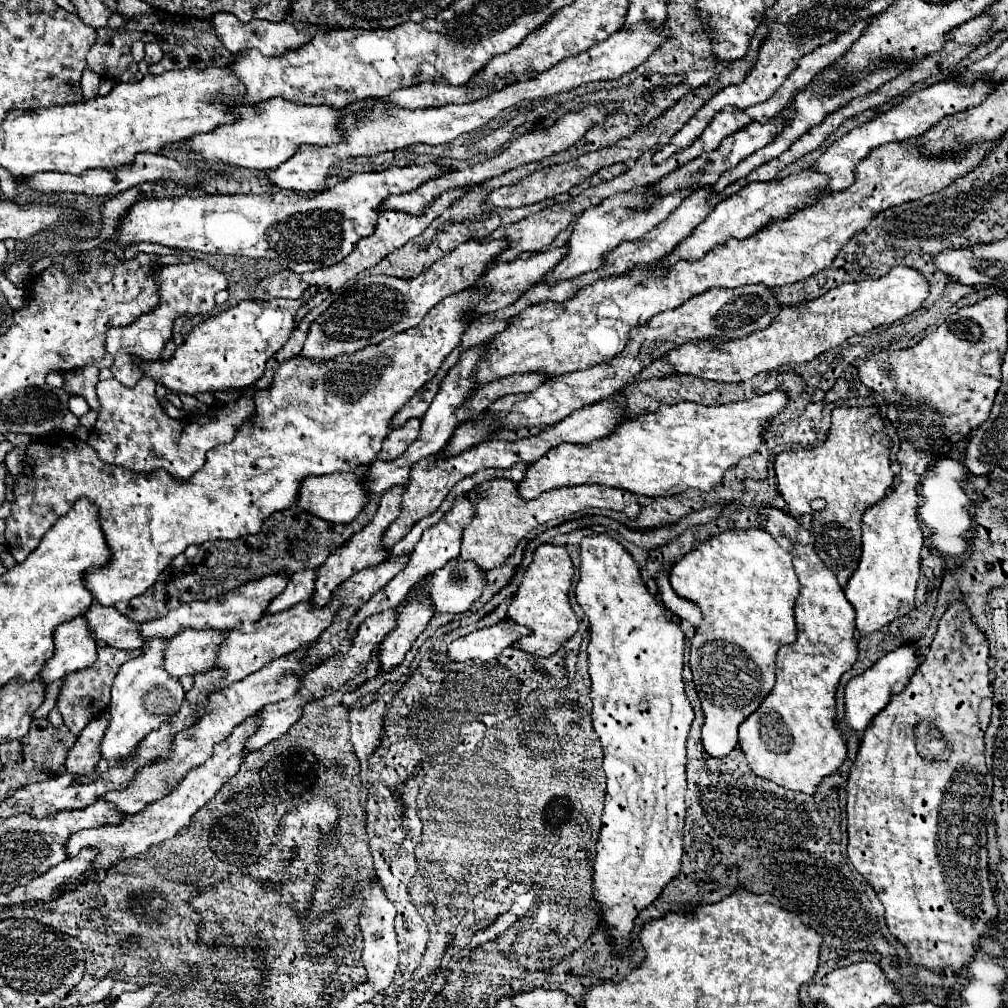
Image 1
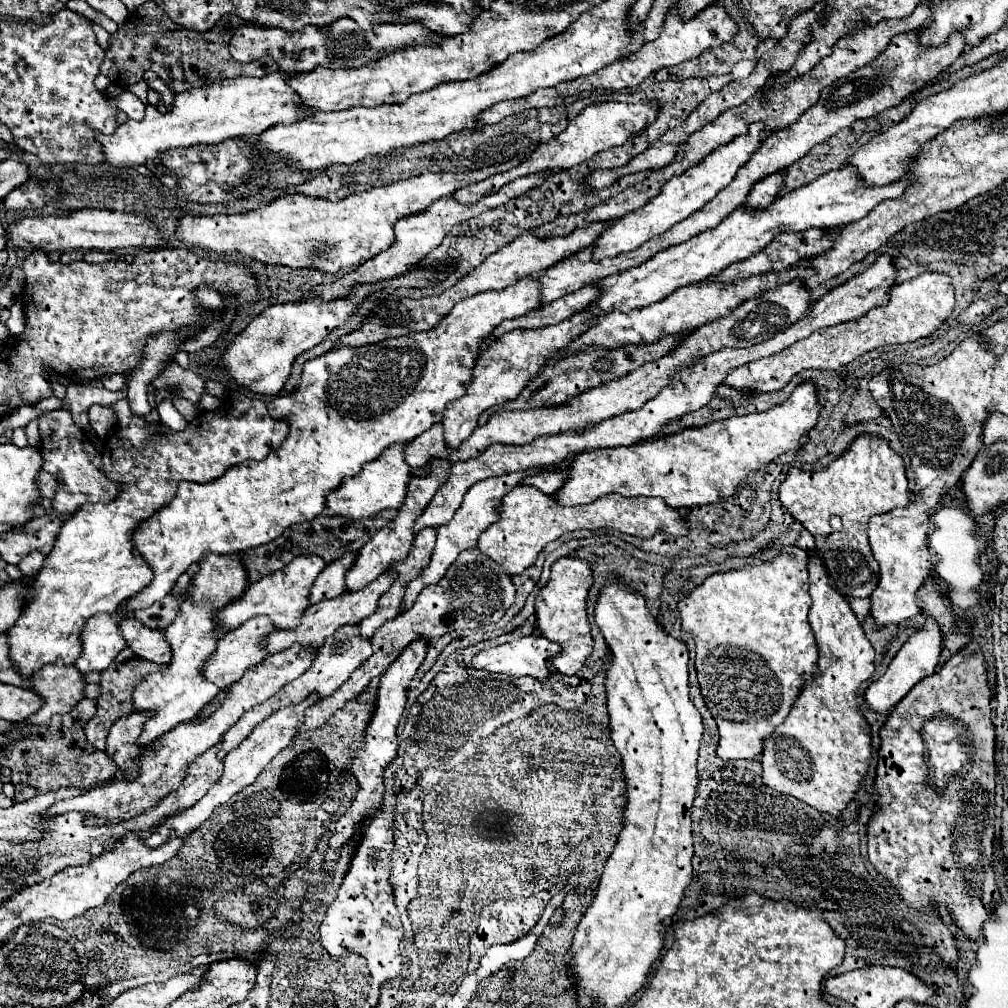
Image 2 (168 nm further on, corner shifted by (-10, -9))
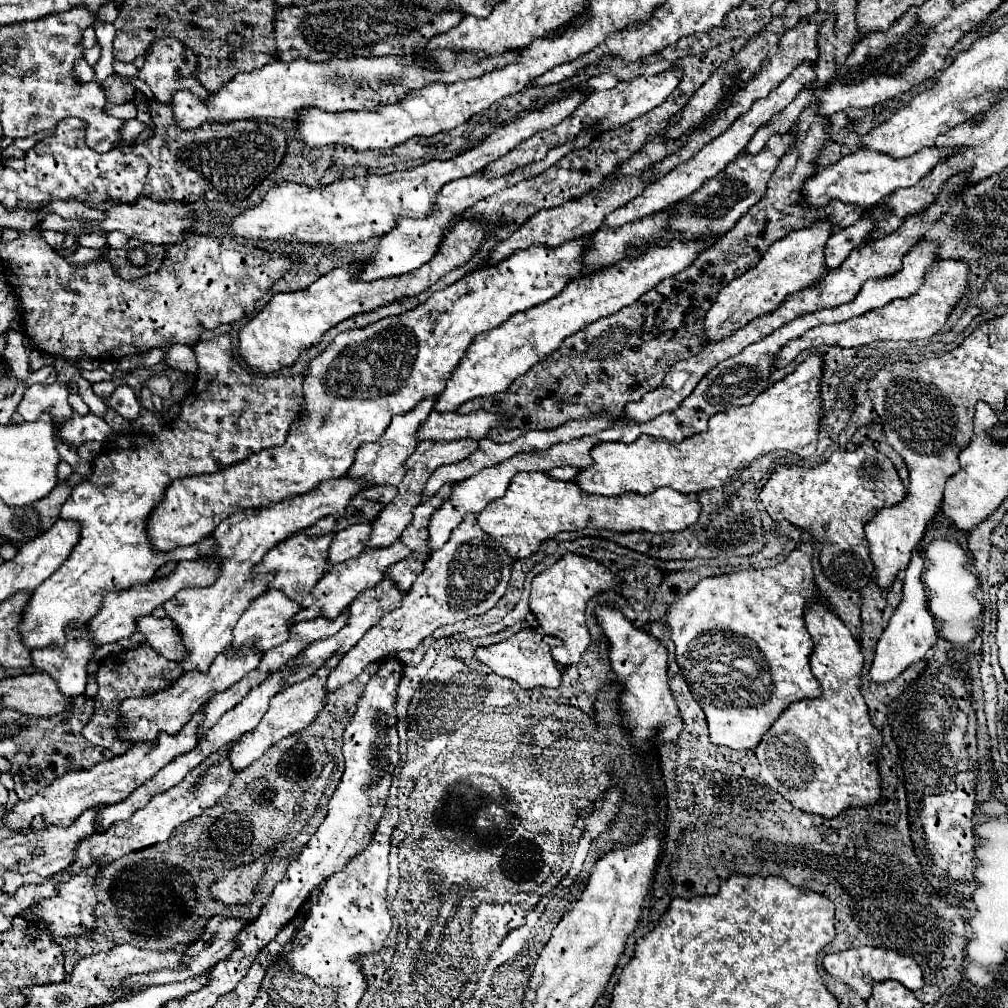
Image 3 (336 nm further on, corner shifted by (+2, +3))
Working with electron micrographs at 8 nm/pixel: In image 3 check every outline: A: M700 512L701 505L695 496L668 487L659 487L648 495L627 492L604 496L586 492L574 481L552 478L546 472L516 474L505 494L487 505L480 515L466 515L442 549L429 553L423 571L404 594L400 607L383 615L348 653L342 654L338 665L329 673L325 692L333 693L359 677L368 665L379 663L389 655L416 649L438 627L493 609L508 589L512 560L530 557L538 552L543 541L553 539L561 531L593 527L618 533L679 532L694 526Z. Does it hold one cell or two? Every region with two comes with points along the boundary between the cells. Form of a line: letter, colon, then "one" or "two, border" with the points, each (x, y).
A: two, border (476, 516), (477, 523), (497, 541), (511, 560)

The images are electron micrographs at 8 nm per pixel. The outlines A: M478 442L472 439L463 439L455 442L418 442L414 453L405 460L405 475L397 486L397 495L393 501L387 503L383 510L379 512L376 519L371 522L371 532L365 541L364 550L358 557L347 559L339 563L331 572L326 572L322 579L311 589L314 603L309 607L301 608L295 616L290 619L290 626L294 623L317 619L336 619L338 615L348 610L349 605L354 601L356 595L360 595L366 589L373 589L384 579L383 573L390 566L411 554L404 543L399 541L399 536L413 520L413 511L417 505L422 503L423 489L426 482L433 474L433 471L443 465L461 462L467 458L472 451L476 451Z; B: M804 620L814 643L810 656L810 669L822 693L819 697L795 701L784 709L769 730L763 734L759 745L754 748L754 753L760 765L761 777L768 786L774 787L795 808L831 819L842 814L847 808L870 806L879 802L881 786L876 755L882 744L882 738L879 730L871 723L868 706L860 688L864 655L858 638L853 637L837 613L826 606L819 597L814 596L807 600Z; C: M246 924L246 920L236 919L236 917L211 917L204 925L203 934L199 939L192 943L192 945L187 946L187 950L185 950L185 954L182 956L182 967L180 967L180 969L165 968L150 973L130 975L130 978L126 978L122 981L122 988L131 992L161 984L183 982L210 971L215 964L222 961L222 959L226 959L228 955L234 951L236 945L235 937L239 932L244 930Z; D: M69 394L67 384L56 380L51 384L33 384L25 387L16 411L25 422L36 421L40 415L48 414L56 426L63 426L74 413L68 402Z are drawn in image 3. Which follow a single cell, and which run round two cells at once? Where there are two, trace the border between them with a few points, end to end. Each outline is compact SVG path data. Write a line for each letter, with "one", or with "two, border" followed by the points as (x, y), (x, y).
A: two, border (398, 540), (381, 548), (364, 550)
B: one
C: one
D: one

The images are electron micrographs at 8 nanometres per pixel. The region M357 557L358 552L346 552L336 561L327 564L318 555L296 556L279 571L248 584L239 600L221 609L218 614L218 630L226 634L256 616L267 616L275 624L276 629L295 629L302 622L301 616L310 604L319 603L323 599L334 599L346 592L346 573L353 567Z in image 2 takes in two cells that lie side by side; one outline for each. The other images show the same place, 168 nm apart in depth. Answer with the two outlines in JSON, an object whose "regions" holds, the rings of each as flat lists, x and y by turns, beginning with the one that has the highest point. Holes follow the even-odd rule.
{"regions":[[[346,552,336,561,328,563,323,572,317,576,310,593,310,604,323,599,334,599,346,592,346,573,353,567,358,552]],[[318,555,296,556,279,571,265,575,248,584,245,593,239,600,226,605,218,614,218,630,226,634,229,630,243,625,248,619,256,616,267,616,275,624,276,629,295,629,302,622,301,616,310,606,310,593,323,569,327,567,327,562]]]}

